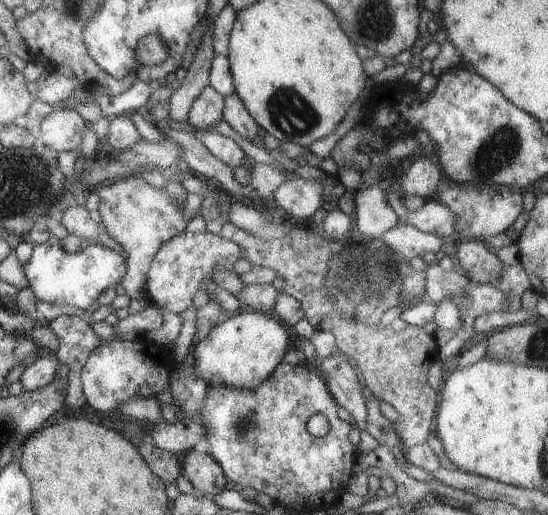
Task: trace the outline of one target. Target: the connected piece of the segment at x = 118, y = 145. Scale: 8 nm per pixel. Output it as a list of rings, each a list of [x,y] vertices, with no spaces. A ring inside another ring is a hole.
[[[123,113],[108,119],[103,151],[120,152],[142,139],[133,122]]]

